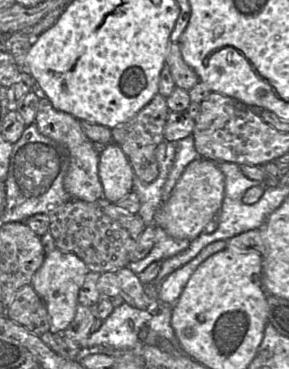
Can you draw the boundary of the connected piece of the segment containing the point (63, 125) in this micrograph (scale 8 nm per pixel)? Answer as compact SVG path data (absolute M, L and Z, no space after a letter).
M45 96L40 99L35 117L39 132L62 145L69 156L69 166L63 186L71 199L93 202L103 197L103 188L98 175L99 150L83 132L80 120L69 113L56 110Z

